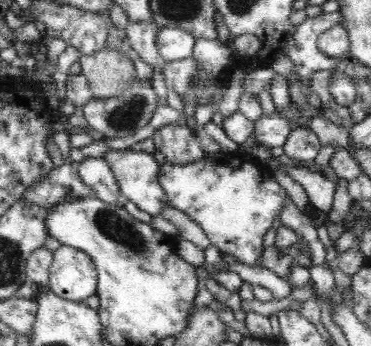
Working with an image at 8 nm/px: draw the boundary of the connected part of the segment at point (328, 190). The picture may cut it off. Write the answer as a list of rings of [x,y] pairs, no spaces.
[[[270,156],[267,159],[266,165],[270,169],[275,167],[283,169],[294,181],[297,181],[304,188],[306,194],[308,194],[309,202],[314,210],[322,210],[328,213],[332,209],[335,184],[334,181],[331,181],[322,172],[294,165],[285,165],[274,156]]]

